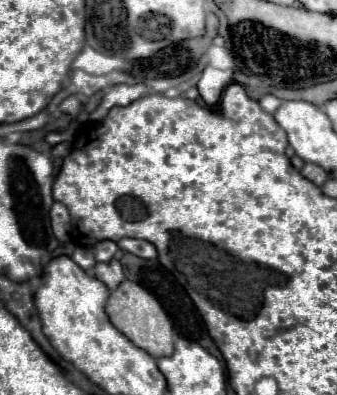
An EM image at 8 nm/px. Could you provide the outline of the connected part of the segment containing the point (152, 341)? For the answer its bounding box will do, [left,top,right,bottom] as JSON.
[107,281,173,357]

